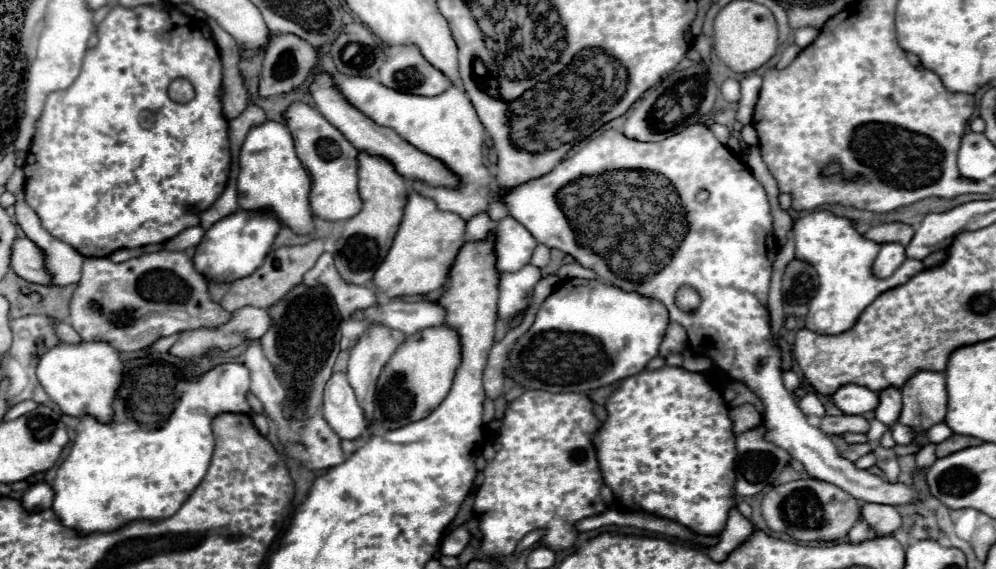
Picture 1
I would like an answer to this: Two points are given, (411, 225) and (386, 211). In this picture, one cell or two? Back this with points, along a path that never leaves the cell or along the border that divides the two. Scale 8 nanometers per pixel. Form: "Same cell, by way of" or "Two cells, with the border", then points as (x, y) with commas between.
Two cells, with the border (370, 284), (373, 273), (385, 260), (398, 233), (404, 210), (408, 203), (410, 190)

